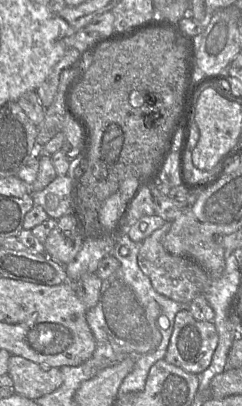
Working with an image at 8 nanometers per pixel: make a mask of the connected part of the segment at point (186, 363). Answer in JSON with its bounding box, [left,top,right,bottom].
[164,309,218,375]

